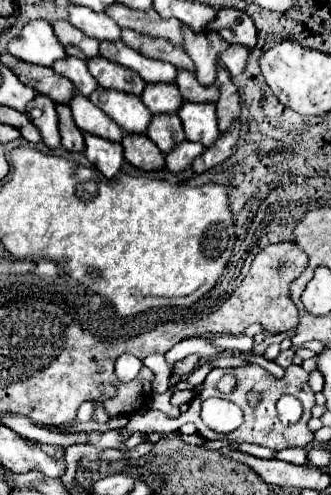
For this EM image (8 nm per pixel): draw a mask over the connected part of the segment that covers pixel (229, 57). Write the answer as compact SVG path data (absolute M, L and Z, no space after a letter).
M227 47L223 53L221 53L221 63L227 67L227 71L235 77L235 75L241 75L243 69L245 69L245 63L247 63L247 55L249 55L249 49L247 47Z

